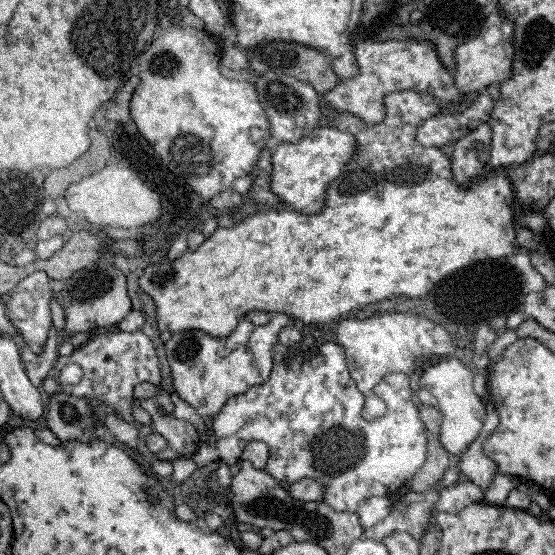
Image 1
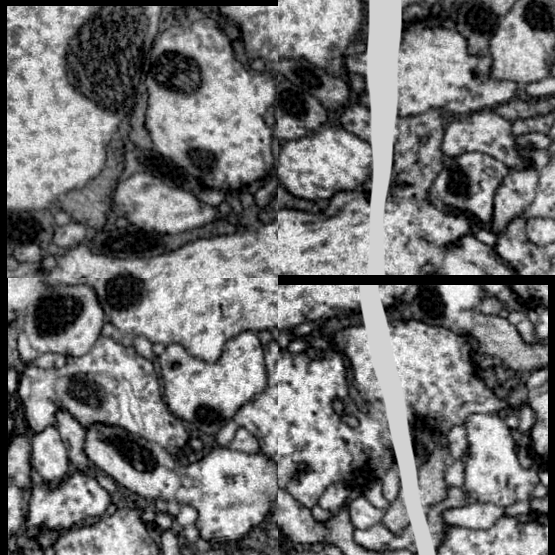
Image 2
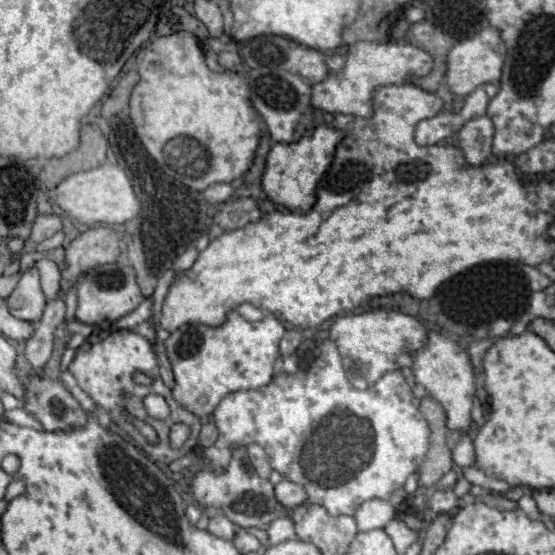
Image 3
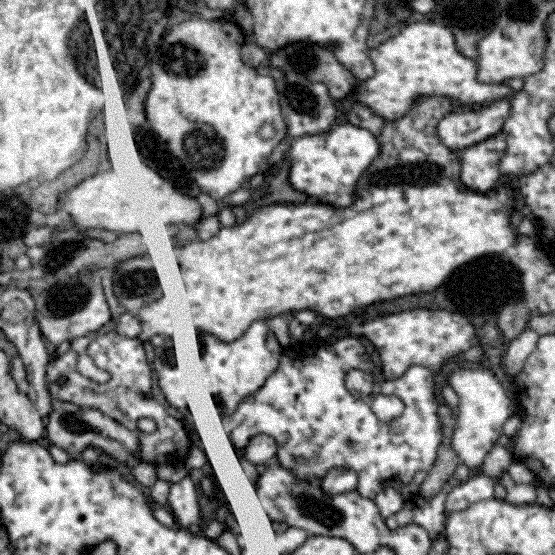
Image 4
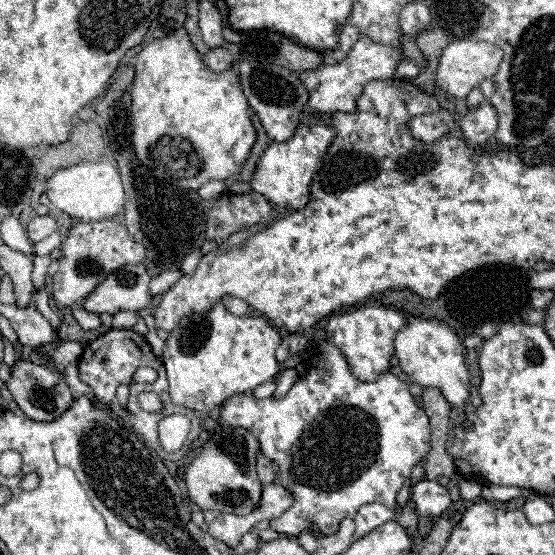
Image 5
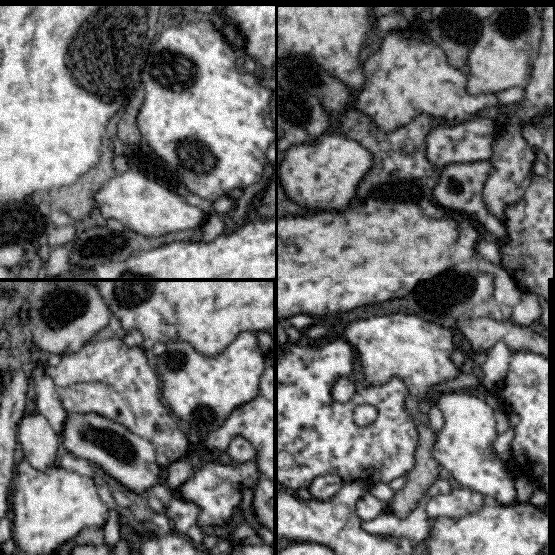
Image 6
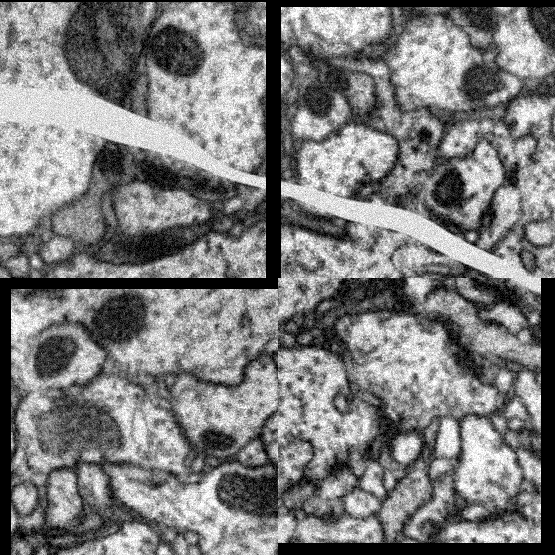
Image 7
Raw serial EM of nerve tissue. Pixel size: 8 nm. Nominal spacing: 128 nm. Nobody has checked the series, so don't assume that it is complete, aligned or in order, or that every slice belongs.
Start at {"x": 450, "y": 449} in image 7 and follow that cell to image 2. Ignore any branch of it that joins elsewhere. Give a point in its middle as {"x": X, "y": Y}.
{"x": 457, "y": 436}

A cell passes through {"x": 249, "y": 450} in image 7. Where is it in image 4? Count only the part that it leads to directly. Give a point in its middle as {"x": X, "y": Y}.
{"x": 263, "y": 449}

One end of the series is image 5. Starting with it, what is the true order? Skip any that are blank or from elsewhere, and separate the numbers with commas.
5, 3, 1, 4, 6, 2, 7

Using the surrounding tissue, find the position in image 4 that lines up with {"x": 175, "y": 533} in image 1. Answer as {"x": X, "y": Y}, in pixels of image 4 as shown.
{"x": 166, "y": 536}

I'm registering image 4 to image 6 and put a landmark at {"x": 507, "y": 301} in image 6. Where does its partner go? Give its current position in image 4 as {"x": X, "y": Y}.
{"x": 536, "y": 294}

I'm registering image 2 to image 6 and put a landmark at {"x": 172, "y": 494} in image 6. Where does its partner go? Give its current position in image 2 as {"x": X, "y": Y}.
{"x": 179, "y": 490}

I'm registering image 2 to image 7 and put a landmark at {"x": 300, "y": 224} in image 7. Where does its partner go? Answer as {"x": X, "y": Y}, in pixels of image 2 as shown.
{"x": 291, "y": 210}

